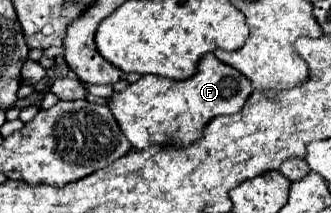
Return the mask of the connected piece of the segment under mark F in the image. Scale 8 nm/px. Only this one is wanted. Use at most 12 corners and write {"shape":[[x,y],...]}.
{"shape":[[214,53],[184,81],[142,75],[110,97],[138,149],[188,145],[238,113],[250,81]]}

